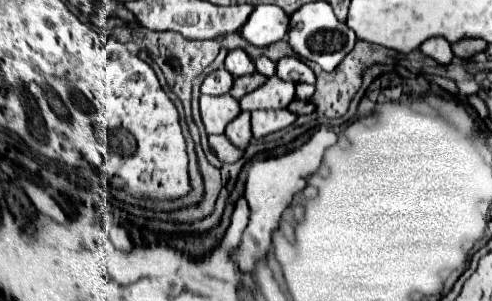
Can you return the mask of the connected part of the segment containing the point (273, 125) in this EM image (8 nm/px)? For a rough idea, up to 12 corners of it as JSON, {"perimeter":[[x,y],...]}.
{"perimeter":[[288,109],[252,111],[252,135],[264,137],[296,121]]}

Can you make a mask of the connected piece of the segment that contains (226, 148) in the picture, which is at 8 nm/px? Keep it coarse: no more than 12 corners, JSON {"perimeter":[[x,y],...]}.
{"perimeter":[[210,135],[210,149],[222,163],[234,163],[242,151],[226,135]]}

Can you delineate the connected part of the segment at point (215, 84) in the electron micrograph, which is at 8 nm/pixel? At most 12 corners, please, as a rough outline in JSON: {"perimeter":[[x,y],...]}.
{"perimeter":[[216,69],[204,79],[202,93],[228,93],[234,77]]}

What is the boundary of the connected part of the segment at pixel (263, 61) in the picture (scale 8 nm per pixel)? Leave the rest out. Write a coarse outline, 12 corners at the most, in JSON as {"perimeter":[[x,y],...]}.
{"perimeter":[[268,57],[254,59],[256,71],[272,77],[276,73],[276,63]]}

